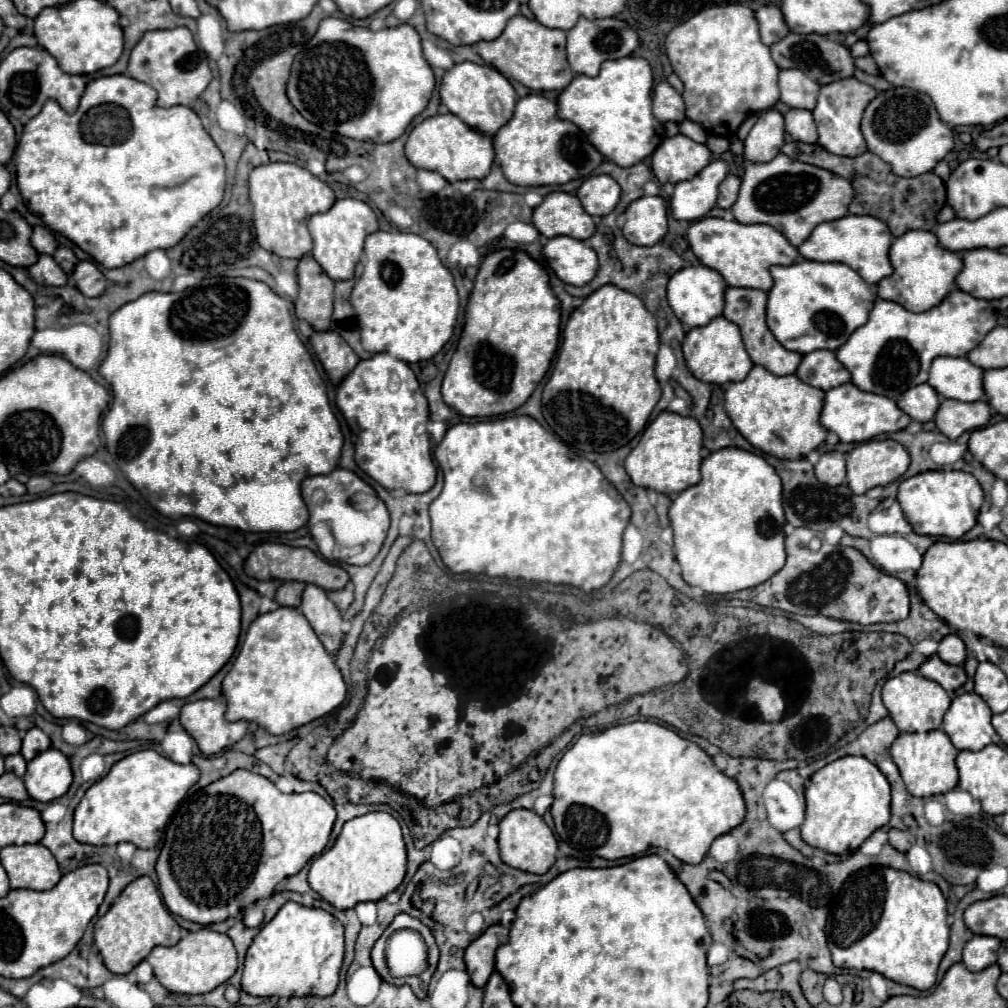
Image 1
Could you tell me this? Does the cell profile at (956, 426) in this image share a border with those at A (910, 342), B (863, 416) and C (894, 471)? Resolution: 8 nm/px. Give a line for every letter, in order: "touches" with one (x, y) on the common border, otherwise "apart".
A: apart
B: apart
C: apart

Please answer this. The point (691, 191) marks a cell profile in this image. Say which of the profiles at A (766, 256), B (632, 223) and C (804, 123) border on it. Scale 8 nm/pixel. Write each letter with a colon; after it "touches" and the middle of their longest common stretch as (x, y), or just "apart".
A: touches (697, 219)
B: touches (667, 206)
C: apart

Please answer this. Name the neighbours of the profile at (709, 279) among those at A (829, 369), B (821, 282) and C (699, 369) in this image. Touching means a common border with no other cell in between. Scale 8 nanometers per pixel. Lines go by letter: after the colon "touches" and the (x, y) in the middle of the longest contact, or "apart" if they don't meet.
A: apart
B: apart
C: touches (707, 322)

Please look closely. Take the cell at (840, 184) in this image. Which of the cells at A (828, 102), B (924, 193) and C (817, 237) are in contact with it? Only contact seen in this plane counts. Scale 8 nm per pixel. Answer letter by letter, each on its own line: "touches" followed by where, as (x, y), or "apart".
A: apart
B: touches (826, 170)
C: touches (819, 224)

